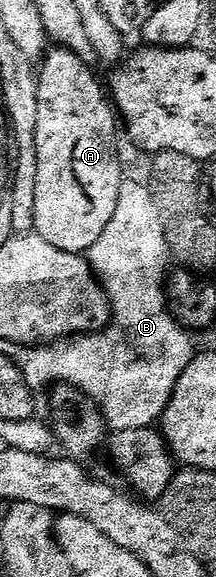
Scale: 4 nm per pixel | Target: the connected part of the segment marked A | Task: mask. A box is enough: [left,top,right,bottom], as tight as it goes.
[34,46,125,255]

